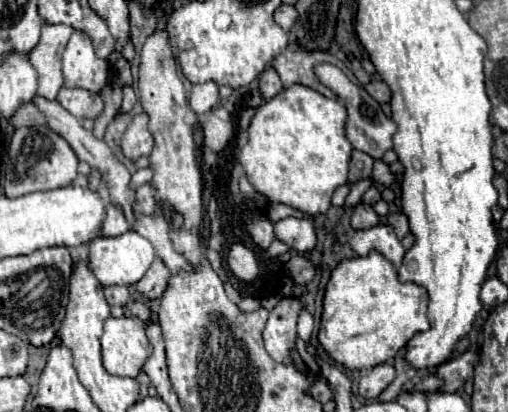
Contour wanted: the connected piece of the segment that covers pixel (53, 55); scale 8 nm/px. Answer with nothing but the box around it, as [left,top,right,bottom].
[29,23,75,101]

